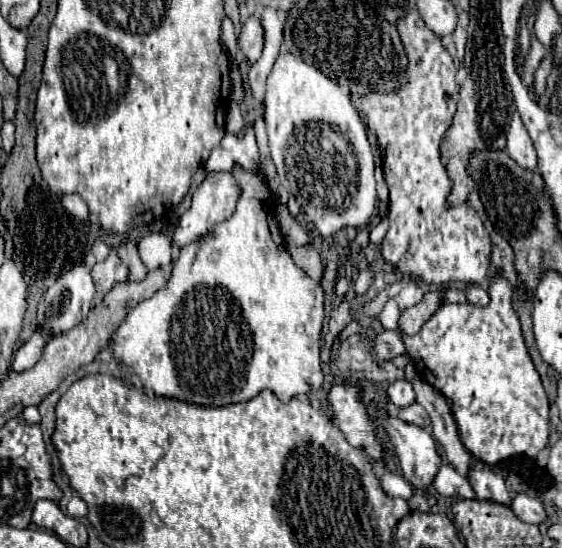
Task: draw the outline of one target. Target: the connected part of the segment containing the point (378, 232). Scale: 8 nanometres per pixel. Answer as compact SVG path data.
M381 217L381 221L371 229L371 243L381 243L385 233L387 233L387 227L389 227L389 217Z

